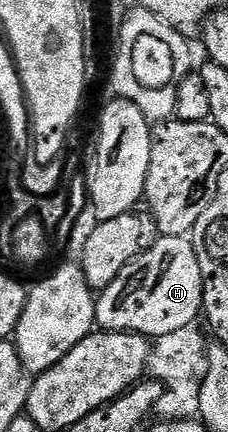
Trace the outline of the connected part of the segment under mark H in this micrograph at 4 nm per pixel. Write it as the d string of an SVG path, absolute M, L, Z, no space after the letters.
M159 236L157 240L154 246L151 244L132 263L128 263L128 267L124 267L124 271L112 279L109 287L97 294L94 319L99 330L107 333L138 333L147 339L157 339L198 321L198 313L200 317L203 312L202 272L200 259L196 259L193 240L189 236Z

